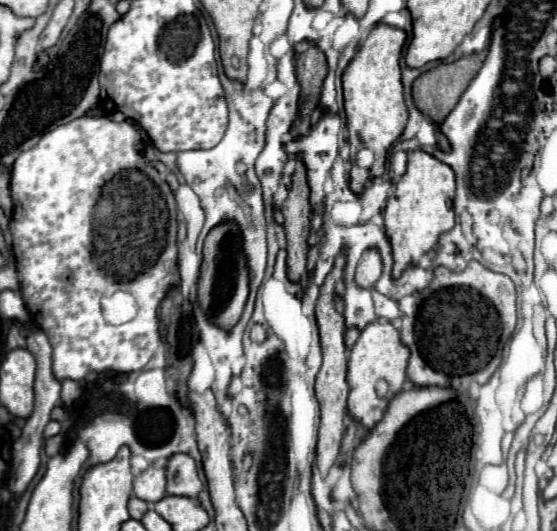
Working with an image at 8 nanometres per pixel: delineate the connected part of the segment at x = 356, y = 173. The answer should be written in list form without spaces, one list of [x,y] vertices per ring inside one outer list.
[[[385,24],[375,26],[343,72],[343,102],[345,102],[351,154],[355,154],[359,148],[365,146],[371,148],[375,154],[375,162],[367,170],[353,164],[349,184],[355,194],[361,194],[369,180],[383,174],[387,152],[405,130],[407,108],[403,100],[403,84],[401,84],[401,68],[399,68],[399,58],[401,58],[405,38],[407,34],[403,30]]]

